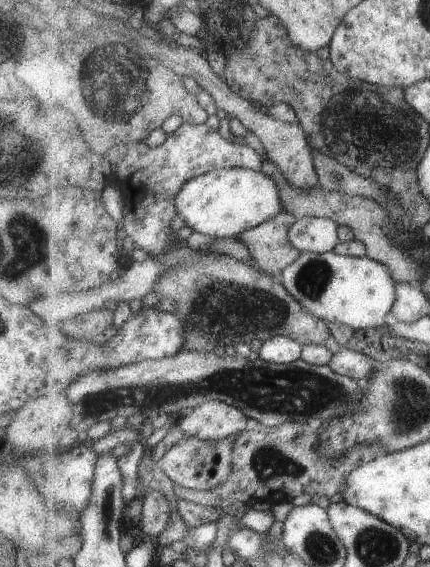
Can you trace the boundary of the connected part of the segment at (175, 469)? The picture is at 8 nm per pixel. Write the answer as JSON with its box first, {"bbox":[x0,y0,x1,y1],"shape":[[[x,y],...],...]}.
{"bbox":[159,434,240,490],"shape":[[[240,434],[227,436],[223,440],[211,440],[195,438],[189,435],[183,436],[169,450],[166,450],[159,460],[159,471],[176,484],[193,488],[195,490],[213,490],[224,484],[233,470],[233,444]]]}

